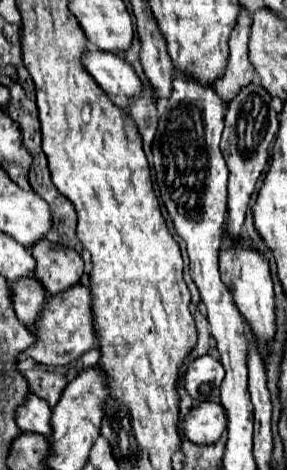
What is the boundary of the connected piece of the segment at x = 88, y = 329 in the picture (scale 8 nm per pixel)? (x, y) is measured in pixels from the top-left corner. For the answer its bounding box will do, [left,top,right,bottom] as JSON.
[17,285,97,365]

